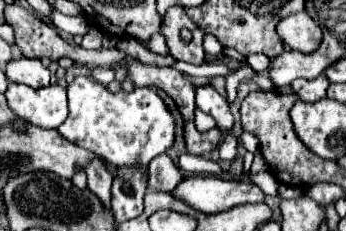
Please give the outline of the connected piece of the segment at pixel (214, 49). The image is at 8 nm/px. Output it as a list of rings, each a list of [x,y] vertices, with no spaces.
[[[206,33],[204,37],[203,47],[204,47],[205,53],[212,56],[217,56],[222,52],[222,49],[223,49],[222,45],[217,40],[217,38],[210,33]]]

